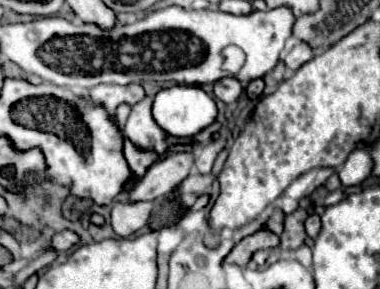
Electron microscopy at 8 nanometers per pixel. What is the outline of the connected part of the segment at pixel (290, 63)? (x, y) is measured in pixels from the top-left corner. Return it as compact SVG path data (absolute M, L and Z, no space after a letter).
M297 43L297 45L293 45L293 47L285 53L283 61L285 61L285 67L287 67L287 69L295 71L295 69L299 69L305 61L309 61L311 57L313 57L311 47L307 47L307 43Z

